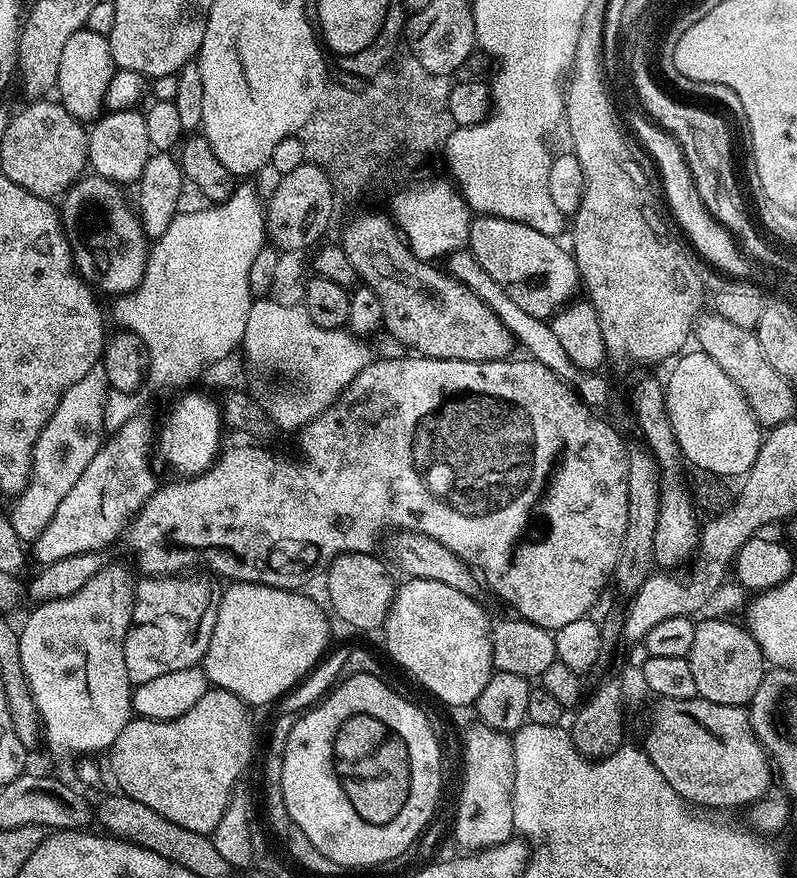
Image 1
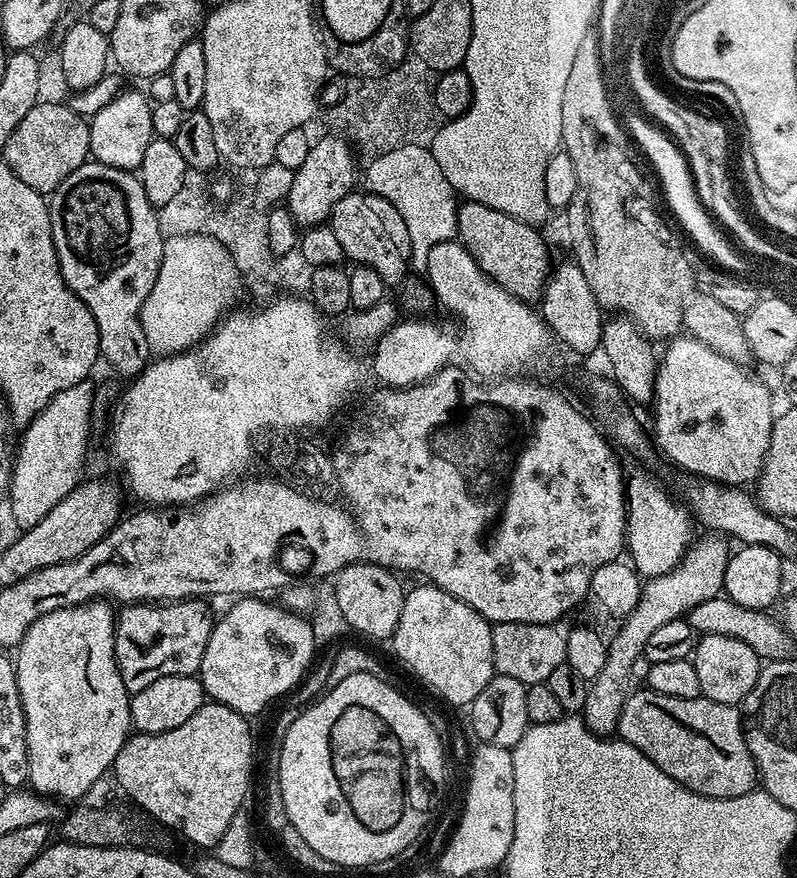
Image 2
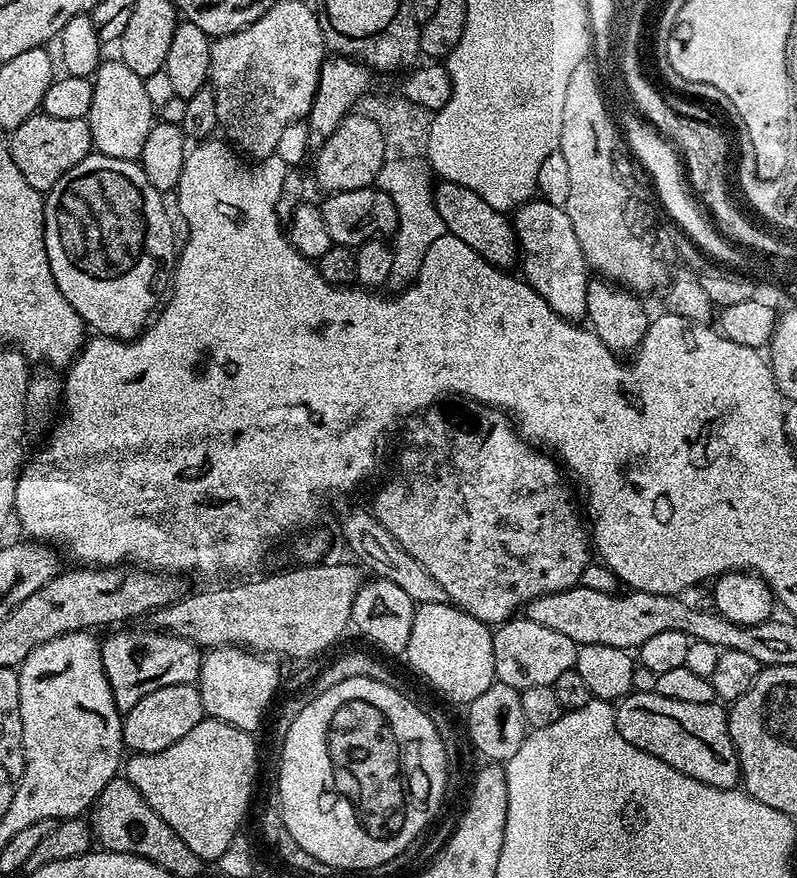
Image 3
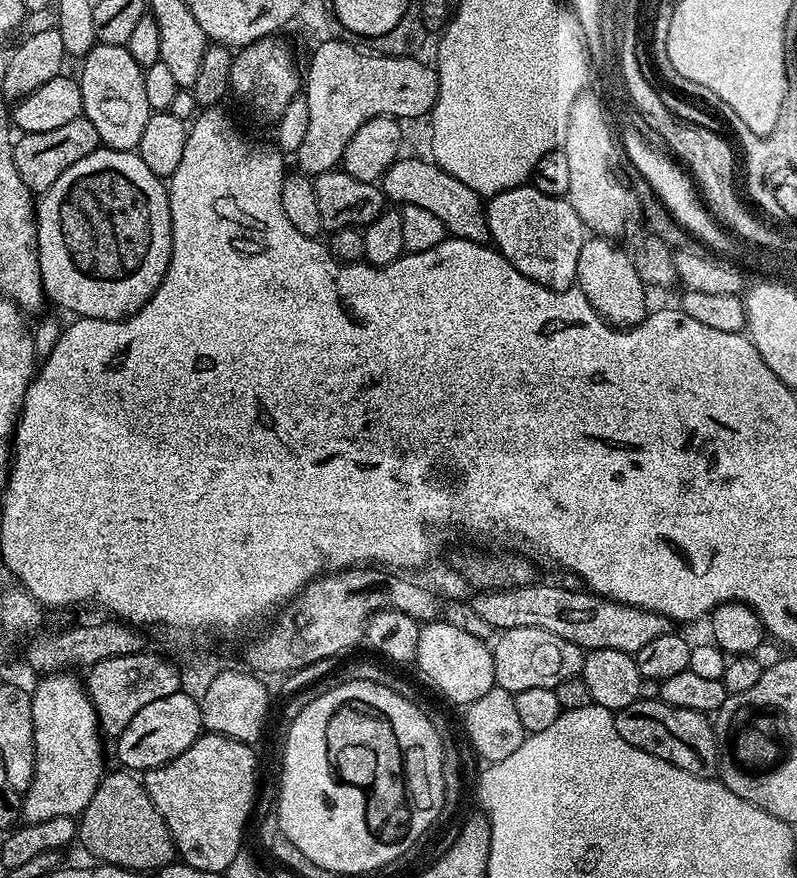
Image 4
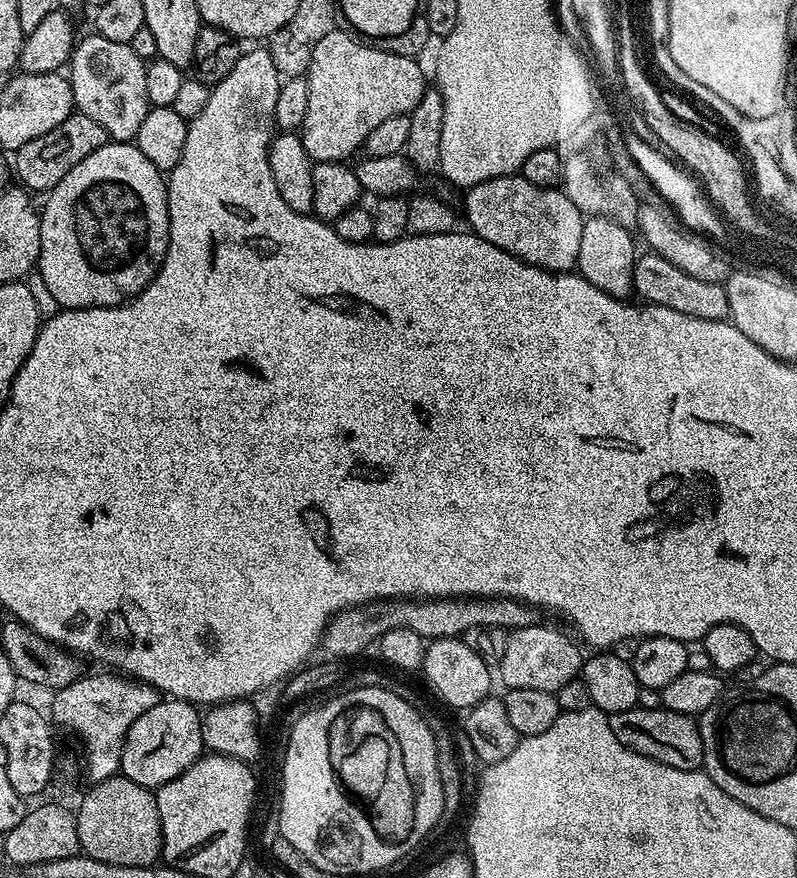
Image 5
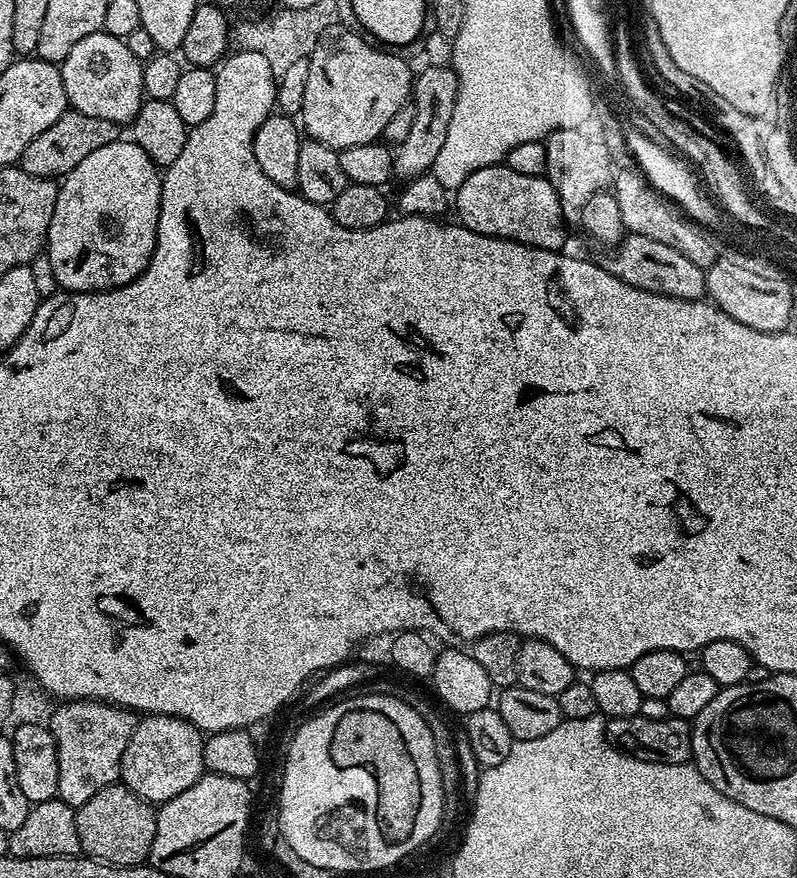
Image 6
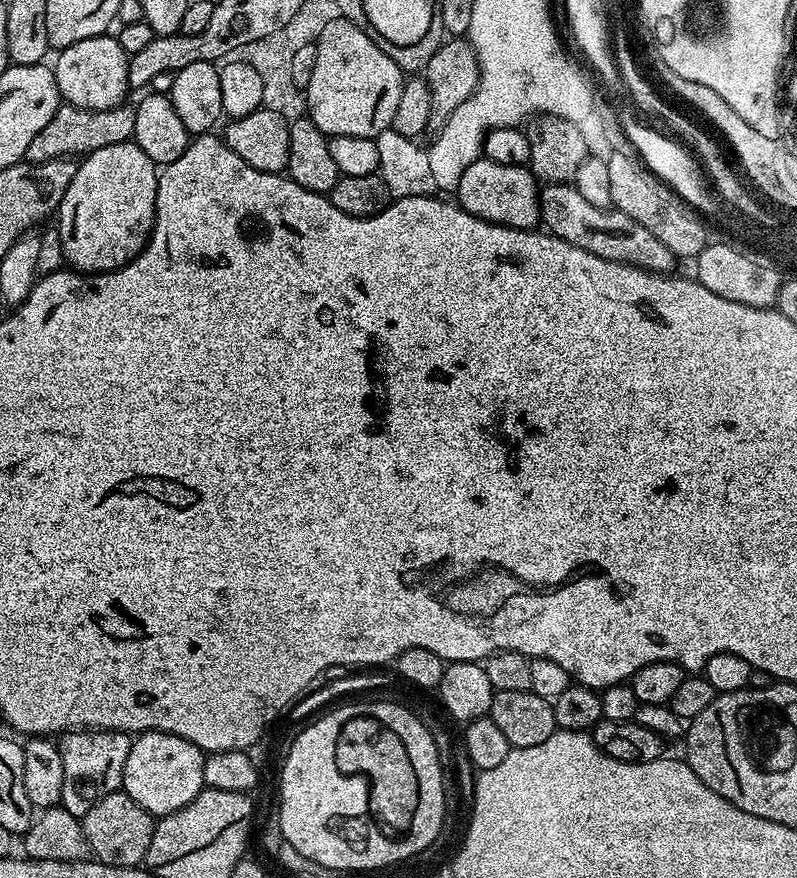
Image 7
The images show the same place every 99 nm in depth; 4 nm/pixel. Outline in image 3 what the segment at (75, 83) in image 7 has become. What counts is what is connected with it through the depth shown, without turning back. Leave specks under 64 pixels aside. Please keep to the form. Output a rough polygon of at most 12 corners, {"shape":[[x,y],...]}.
{"shape":[[119,58],[94,73],[95,151],[139,161],[154,123],[144,77]]}

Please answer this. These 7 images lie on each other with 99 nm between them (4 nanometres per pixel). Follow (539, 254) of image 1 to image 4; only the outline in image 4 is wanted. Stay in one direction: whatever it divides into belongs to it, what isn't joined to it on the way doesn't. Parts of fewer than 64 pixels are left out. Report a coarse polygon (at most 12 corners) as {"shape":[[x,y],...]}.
{"shape":[[432,160],[384,171],[393,205],[422,206],[457,240],[489,239],[485,201]]}

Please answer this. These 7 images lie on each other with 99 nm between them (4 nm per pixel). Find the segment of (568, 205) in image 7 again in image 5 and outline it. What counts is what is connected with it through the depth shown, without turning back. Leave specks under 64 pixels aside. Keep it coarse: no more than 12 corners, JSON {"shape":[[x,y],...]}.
{"shape":[[657,252],[637,255],[641,301],[729,319],[724,284],[698,282]]}

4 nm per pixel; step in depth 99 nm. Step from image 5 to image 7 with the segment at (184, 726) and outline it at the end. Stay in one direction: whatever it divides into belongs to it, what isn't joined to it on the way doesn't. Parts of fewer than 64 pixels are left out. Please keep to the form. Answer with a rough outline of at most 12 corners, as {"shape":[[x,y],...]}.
{"shape":[[142,732],[122,790],[151,816],[194,802],[206,753]]}

